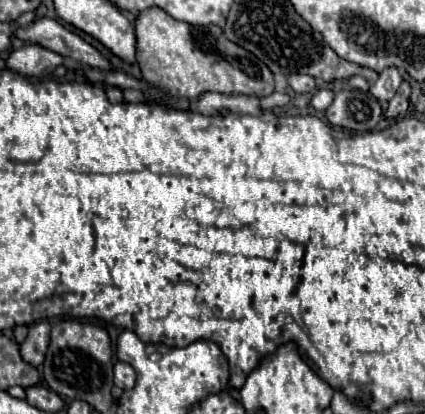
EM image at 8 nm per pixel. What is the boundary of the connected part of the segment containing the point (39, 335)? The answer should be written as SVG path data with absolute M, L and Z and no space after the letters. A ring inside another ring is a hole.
M46 321L34 323L30 325L28 337L24 339L24 343L20 345L20 355L26 363L32 363L34 367L42 365L46 349L50 343L50 325Z

